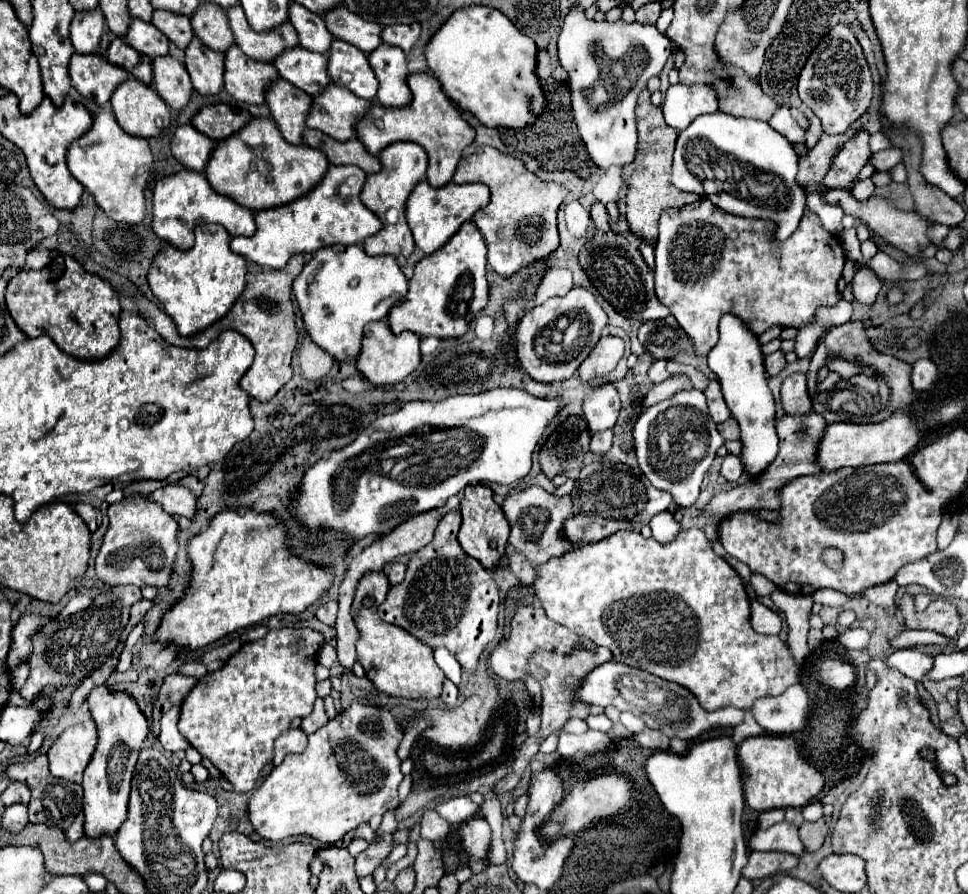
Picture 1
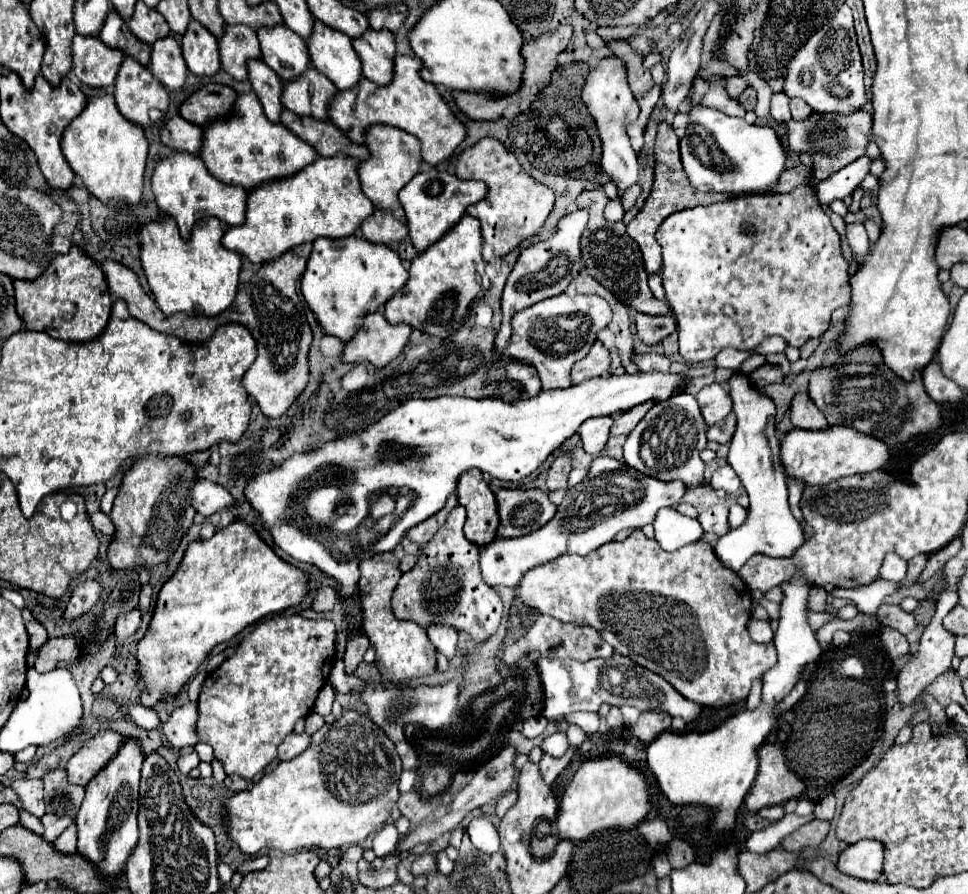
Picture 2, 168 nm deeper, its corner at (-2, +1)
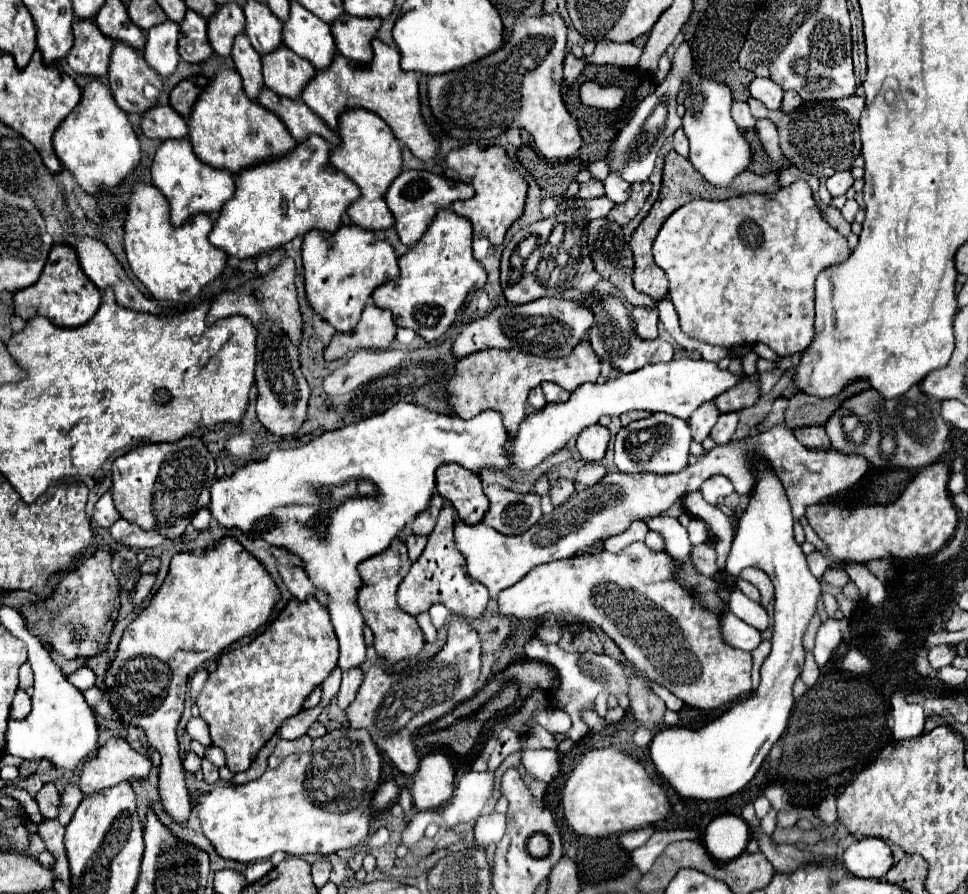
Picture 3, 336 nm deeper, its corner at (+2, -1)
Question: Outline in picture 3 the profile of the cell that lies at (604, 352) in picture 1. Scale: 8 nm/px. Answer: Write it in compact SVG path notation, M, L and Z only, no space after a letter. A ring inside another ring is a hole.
M581 340L567 356L547 358L533 356L519 350L497 350L487 348L479 352L471 352L455 364L453 376L443 384L443 398L453 408L453 414L459 418L473 418L485 410L497 410L503 416L505 430L509 434L509 442L505 448L513 446L513 436L517 436L519 424L525 420L527 396L533 388L543 382L555 382L561 388L573 392L585 382L595 382L599 378L599 358L589 346L587 340Z

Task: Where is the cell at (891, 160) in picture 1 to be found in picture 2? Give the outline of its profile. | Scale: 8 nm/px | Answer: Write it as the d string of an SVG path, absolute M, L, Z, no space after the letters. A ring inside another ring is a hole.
M861 156L857 158L853 164L841 168L837 174L829 176L823 182L815 184L815 198L821 206L829 206L835 200L843 200L845 196L849 196L867 176L869 166L871 166L873 158L869 156Z

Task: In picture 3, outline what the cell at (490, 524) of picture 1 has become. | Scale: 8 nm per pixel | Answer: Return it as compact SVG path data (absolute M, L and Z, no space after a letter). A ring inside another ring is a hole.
M453 462L437 468L437 492L453 504L465 524L479 524L489 508L479 476Z

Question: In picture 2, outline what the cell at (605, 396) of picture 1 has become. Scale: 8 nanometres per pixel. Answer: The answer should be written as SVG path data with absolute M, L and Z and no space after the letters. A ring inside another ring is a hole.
M597 416L597 418L589 418L587 422L583 422L579 428L579 434L581 434L581 442L583 442L585 452L589 452L589 454L601 452L607 438L609 438L611 426L613 426L611 416Z

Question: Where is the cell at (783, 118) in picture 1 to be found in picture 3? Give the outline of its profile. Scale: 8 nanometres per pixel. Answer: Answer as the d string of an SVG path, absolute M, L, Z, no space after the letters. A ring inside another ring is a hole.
M755 78L749 84L749 94L755 100L763 102L769 110L779 110L783 100L783 90L777 84L773 84L769 78Z

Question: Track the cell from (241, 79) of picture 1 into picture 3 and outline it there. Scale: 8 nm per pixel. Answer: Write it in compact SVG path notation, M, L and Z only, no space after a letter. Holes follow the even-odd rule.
M235 2L219 6L207 20L209 42L219 56L231 56L231 44L237 34L245 30L243 8Z

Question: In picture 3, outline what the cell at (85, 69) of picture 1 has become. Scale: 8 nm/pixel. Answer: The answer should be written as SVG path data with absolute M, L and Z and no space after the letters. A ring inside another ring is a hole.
M91 18L75 20L73 34L75 34L75 42L67 54L69 66L79 74L91 74L91 76L107 74L113 40L103 36L95 20Z

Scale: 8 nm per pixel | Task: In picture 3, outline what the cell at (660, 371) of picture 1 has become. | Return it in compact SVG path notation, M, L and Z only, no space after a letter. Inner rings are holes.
M587 290L581 294L579 300L581 306L589 308L595 314L595 322L589 328L589 344L591 348L597 352L597 356L603 360L609 360L613 368L629 374L635 370L641 370L647 364L657 364L657 362L669 362L673 358L673 346L665 340L643 340L635 334L635 330L631 328L631 320L629 314L625 310L625 304L615 298L615 296L605 296L603 292L597 290Z

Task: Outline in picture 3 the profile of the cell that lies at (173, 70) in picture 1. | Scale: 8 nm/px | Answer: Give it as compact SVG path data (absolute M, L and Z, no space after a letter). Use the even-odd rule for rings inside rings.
M165 20L147 30L143 56L147 64L155 68L161 76L171 76L177 68L179 62L177 36L179 36L179 24L173 20Z

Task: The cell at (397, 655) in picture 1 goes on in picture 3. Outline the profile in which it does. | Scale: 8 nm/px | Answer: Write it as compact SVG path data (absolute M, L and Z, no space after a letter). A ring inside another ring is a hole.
M399 536L391 540L385 552L381 552L379 556L371 556L369 560L363 560L359 564L361 590L357 592L357 604L365 624L373 630L373 638L375 638L373 646L377 654L389 662L397 662L401 658L415 658L425 644L425 638L417 620L399 608L397 596L395 596L409 568L411 568L411 560L407 556L407 546Z

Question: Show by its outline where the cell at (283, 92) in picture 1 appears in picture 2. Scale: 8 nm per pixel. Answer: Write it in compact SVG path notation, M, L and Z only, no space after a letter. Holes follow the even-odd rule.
M253 60L249 64L249 82L253 84L255 94L261 100L261 106L265 110L265 116L279 124L281 122L281 112L283 112L283 80L261 60Z

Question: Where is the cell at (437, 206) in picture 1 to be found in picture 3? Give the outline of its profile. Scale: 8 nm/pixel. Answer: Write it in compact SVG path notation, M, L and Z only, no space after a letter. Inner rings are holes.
M407 170L401 172L389 186L387 194L385 194L385 202L395 218L395 230L399 234L399 240L405 246L413 246L419 242L419 238L425 234L427 226L431 224L431 220L435 218L435 214L441 208L449 208L451 202L455 200L469 200L473 196L473 188L469 184L463 182L451 182L445 176L433 174L433 172L425 172L425 170Z

